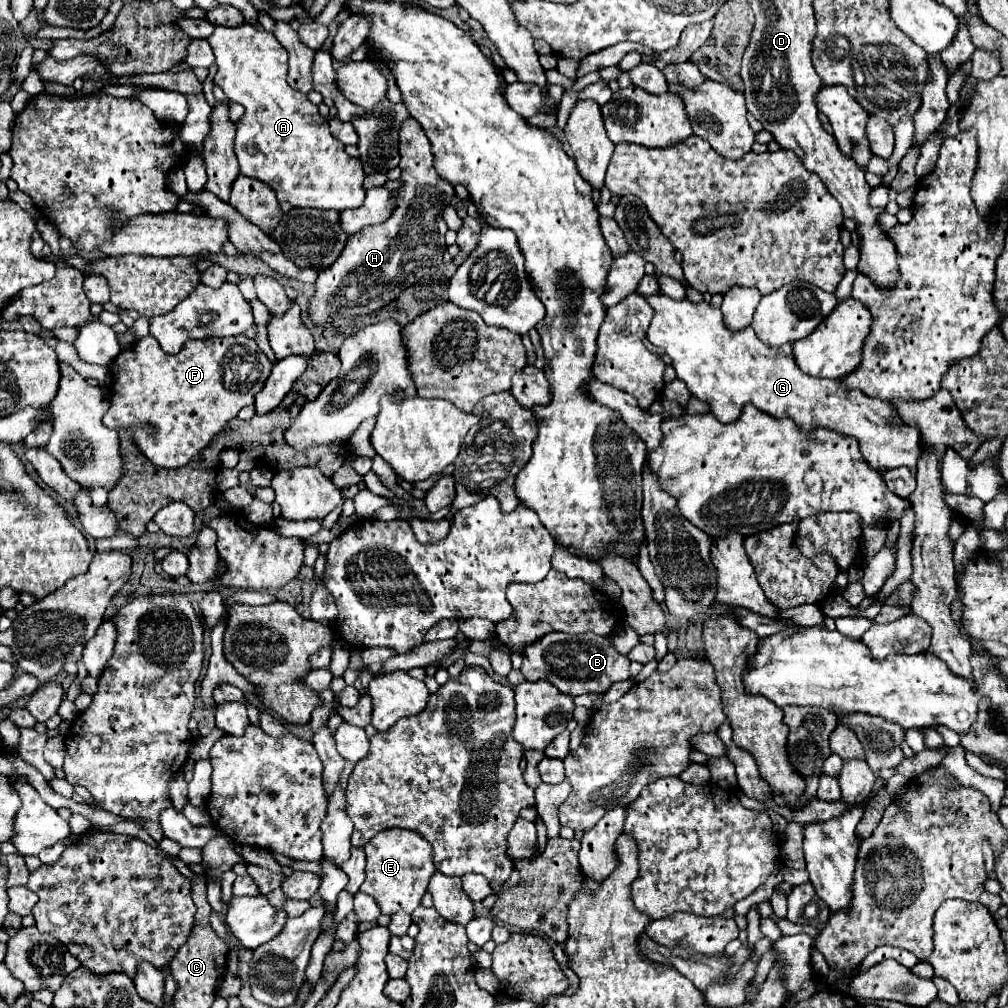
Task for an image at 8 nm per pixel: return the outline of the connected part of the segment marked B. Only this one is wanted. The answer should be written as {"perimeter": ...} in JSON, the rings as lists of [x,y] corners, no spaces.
{"perimeter":[[[553,631],[543,635],[541,639],[537,639],[533,645],[525,647],[523,651],[523,665],[521,665],[521,673],[525,675],[527,681],[547,681],[551,685],[555,685],[561,693],[577,697],[577,695],[585,695],[585,693],[605,693],[613,683],[617,681],[625,681],[629,679],[629,659],[625,655],[621,655],[613,643],[611,637],[601,637],[595,633],[581,633],[581,635],[569,635],[569,633],[561,633],[561,631]]]}

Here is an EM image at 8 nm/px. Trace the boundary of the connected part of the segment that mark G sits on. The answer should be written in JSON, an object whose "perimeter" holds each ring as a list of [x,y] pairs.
{"perimeter":[[[653,293],[647,297],[647,303],[653,307],[647,339],[655,347],[665,349],[673,359],[677,377],[687,385],[693,397],[709,405],[711,413],[721,423],[735,421],[743,405],[753,403],[773,417],[795,419],[805,431],[825,427],[853,435],[859,441],[859,451],[875,469],[911,467],[911,471],[917,471],[921,453],[919,431],[911,425],[889,425],[889,417],[897,411],[887,401],[871,399],[857,389],[845,389],[839,379],[811,379],[811,375],[797,367],[793,345],[769,347],[757,339],[751,327],[729,331],[723,323],[721,309],[705,301],[675,301],[663,293]]]}

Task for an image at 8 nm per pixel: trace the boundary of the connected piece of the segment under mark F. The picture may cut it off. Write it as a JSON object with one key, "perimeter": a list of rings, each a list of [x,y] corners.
{"perimeter":[[[147,335],[135,341],[127,351],[115,359],[115,375],[111,389],[111,407],[103,417],[103,423],[111,429],[129,427],[133,431],[133,441],[141,453],[157,467],[175,469],[187,465],[203,447],[231,421],[237,413],[255,403],[257,391],[265,385],[271,373],[271,363],[265,353],[257,347],[253,339],[245,335],[235,337],[215,337],[187,341],[177,355],[167,355],[155,337]]]}

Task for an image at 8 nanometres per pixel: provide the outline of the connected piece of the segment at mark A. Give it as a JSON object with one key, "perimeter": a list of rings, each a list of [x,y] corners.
{"perimeter":[[[251,25],[243,27],[215,27],[209,43],[217,57],[217,73],[213,83],[223,89],[229,101],[245,107],[243,117],[237,121],[235,155],[241,167],[241,175],[267,183],[279,203],[291,203],[293,207],[311,209],[357,209],[365,201],[363,191],[363,167],[361,161],[345,153],[345,145],[339,143],[327,127],[327,119],[321,117],[319,109],[307,99],[307,95],[295,91],[287,83],[287,51],[275,39],[273,33],[257,31]]]}

